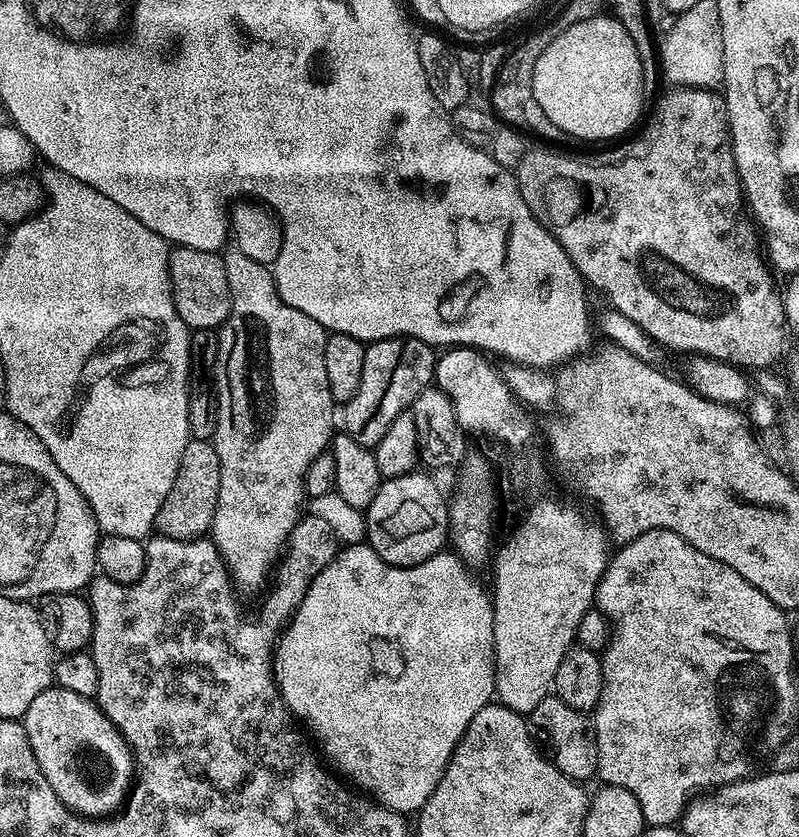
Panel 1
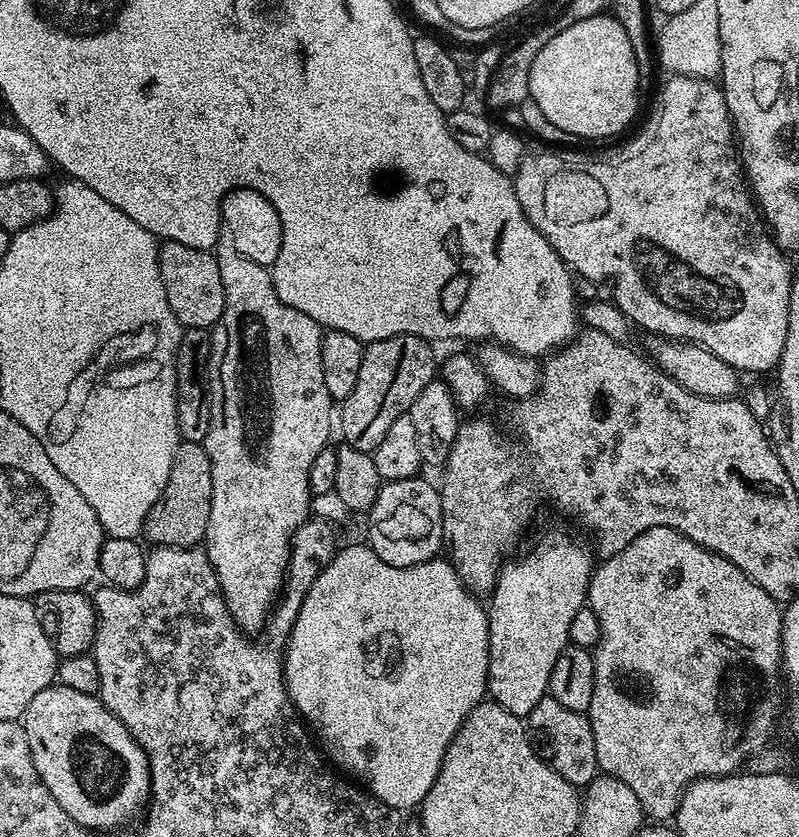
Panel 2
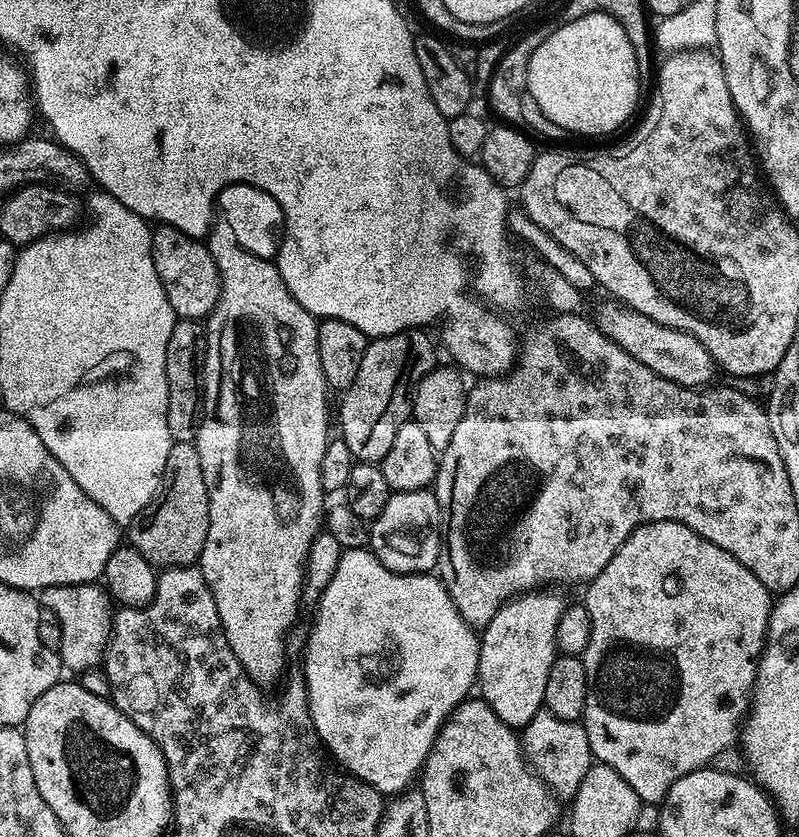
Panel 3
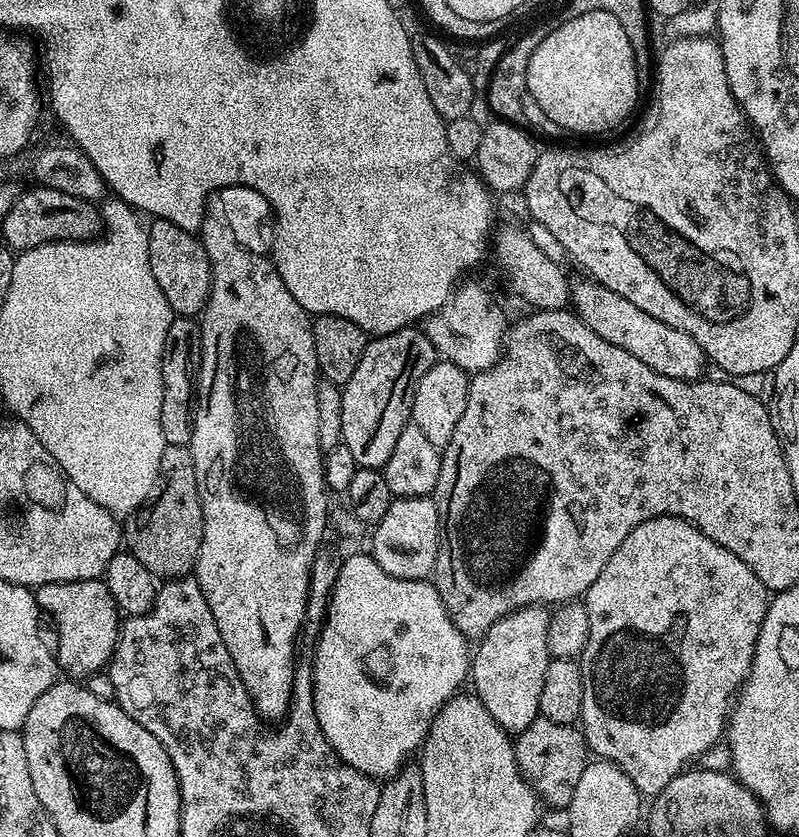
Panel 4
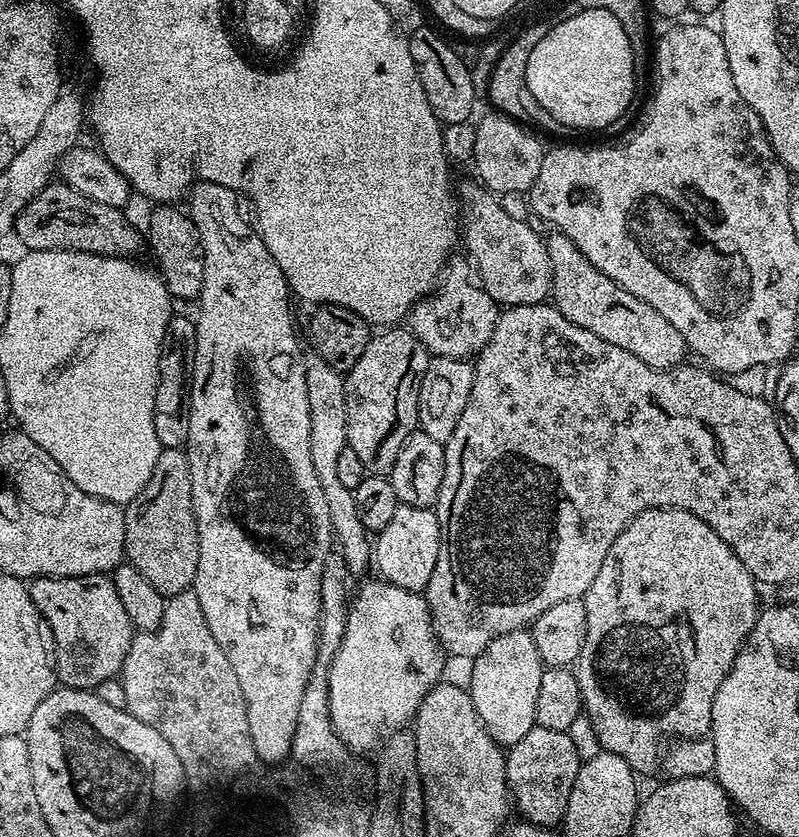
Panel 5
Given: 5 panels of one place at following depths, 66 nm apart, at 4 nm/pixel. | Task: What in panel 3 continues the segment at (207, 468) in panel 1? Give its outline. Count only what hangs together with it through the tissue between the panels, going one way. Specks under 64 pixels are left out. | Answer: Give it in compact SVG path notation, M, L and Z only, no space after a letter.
M173 443L156 497L127 525L127 543L136 548L142 558L161 569L192 566L199 561L206 546L206 530L210 530L210 498L206 478L202 478L198 450L195 443Z

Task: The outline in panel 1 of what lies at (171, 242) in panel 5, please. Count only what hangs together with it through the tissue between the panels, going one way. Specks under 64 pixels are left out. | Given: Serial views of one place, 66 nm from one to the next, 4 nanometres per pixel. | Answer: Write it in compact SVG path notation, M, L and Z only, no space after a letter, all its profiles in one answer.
M173 247L168 254L174 310L190 330L216 330L228 321L232 309L230 282L226 282L226 266L220 252Z

